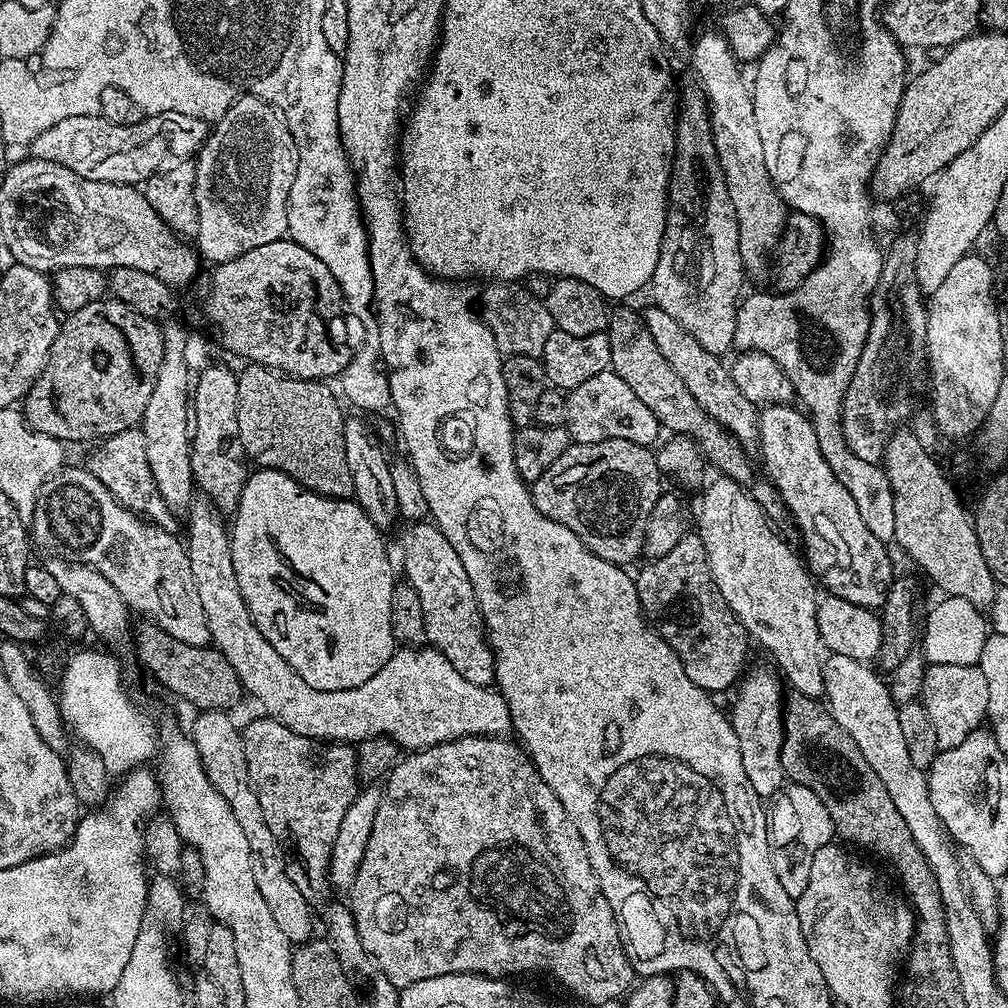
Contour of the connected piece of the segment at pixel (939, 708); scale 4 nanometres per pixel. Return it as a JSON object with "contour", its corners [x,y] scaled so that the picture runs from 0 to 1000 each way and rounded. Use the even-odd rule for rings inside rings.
{"contour":[[[967,658],[958,661],[921,659],[917,664],[917,680],[913,690],[919,708],[923,708],[927,729],[935,744],[949,742],[953,736],[958,736],[960,729],[969,725],[980,709],[982,688],[978,681],[978,669],[974,669],[974,665]]]}

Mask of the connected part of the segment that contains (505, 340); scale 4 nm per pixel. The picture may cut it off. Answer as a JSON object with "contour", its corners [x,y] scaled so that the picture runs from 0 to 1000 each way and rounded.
{"contour":[[[512,280],[481,281],[480,291],[474,294],[474,309],[481,323],[490,331],[490,339],[500,353],[530,353],[536,355],[539,344],[546,334],[550,322],[546,308],[539,297]]]}

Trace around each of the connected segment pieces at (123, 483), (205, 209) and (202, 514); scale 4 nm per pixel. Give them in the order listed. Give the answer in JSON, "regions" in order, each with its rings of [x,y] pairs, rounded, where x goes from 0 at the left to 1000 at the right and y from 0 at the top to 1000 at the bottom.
{"regions":[[[[130,425],[116,433],[108,433],[98,441],[99,444],[85,460],[88,468],[109,486],[109,490],[123,504],[129,505],[144,517],[170,525],[173,509],[167,505],[161,490],[157,490],[157,482],[153,478],[153,470],[149,470],[149,458],[145,458],[145,438],[142,428]]],[[[249,93],[238,95],[228,109],[209,124],[206,138],[199,145],[192,162],[192,200],[196,204],[192,242],[203,259],[210,258],[211,263],[222,262],[225,258],[236,256],[236,252],[244,252],[244,248],[285,235],[286,197],[296,169],[296,149],[286,122],[271,103]]],[[[194,494],[187,504],[185,515],[188,565],[204,609],[204,621],[208,621],[210,639],[232,661],[243,688],[262,701],[263,711],[280,716],[280,720],[304,732],[352,740],[363,732],[385,730],[401,744],[426,742],[459,730],[500,732],[508,726],[506,704],[495,686],[462,677],[443,653],[428,641],[398,642],[367,677],[354,683],[330,687],[312,685],[260,633],[260,625],[252,621],[236,581],[236,569],[232,569],[230,537],[223,513],[209,496]]]]}

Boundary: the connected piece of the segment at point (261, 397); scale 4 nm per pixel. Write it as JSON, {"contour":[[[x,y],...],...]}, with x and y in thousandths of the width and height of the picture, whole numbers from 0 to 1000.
{"contour":[[[252,360],[237,366],[234,378],[236,435],[240,435],[242,450],[247,457],[258,464],[271,464],[292,474],[292,478],[299,480],[306,488],[314,488],[316,492],[325,492],[328,496],[350,495],[351,474],[347,474],[347,462],[343,458],[343,438],[339,438],[343,409],[337,406],[338,398],[334,390],[329,390],[322,378],[296,377],[293,373],[283,373]]]}

